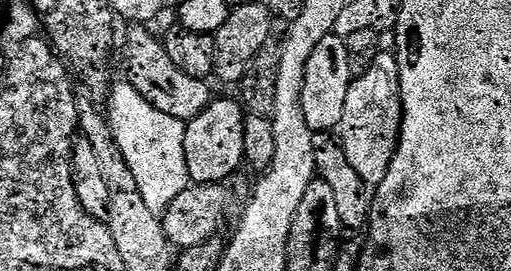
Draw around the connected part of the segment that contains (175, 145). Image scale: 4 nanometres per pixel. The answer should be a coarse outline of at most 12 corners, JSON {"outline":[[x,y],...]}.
{"outline":[[129,82],[110,89],[112,138],[149,210],[191,184],[184,121]]}

